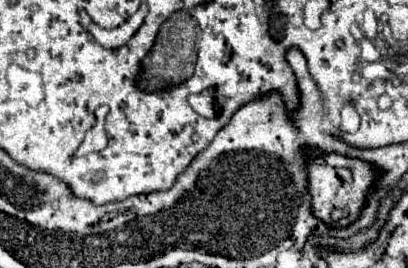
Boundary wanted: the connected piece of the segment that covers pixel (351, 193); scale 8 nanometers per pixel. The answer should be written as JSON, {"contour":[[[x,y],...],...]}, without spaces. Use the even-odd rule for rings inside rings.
{"contour":[[[335,154],[325,156],[325,164],[309,164],[307,176],[309,176],[311,196],[313,196],[313,212],[317,214],[317,218],[321,218],[323,222],[329,222],[331,226],[349,226],[365,202],[365,190],[373,186],[373,170],[369,170],[365,162],[353,160],[353,158],[341,158]],[[339,168],[349,170],[351,178],[343,180],[339,174]]]}

